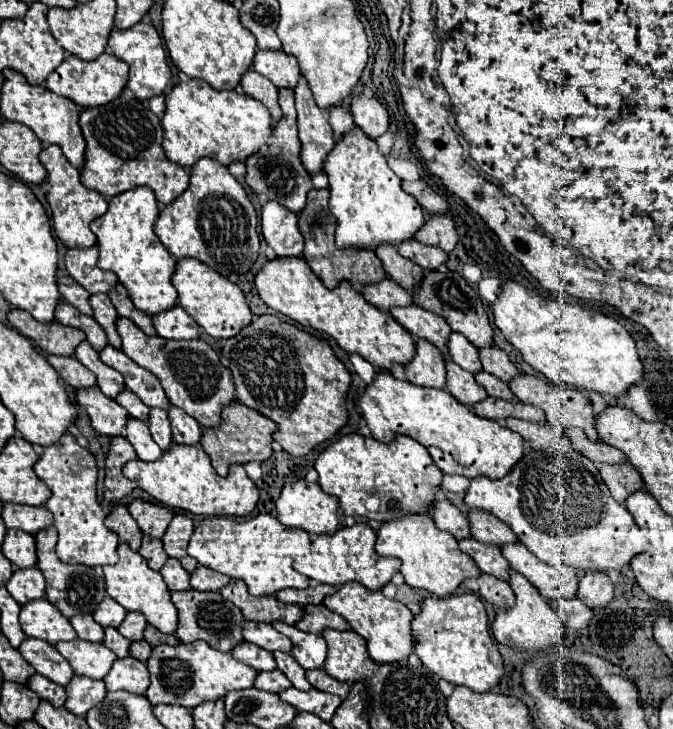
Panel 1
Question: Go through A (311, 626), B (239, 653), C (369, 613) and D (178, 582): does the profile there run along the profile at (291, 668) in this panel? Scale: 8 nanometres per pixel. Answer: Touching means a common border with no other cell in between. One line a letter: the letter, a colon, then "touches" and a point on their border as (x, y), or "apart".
A: apart
B: touches (274, 660)
C: apart
D: apart

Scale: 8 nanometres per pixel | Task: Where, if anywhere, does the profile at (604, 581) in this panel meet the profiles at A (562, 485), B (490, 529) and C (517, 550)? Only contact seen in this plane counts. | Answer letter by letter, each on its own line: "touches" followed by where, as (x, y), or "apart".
A: touches (595, 570)
B: apart
C: touches (578, 585)

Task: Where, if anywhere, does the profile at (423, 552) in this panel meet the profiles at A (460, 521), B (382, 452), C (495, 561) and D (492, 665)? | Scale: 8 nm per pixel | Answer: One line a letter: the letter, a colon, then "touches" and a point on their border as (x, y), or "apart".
A: touches (443, 530)
B: touches (407, 515)
C: touches (469, 556)
D: touches (439, 597)

